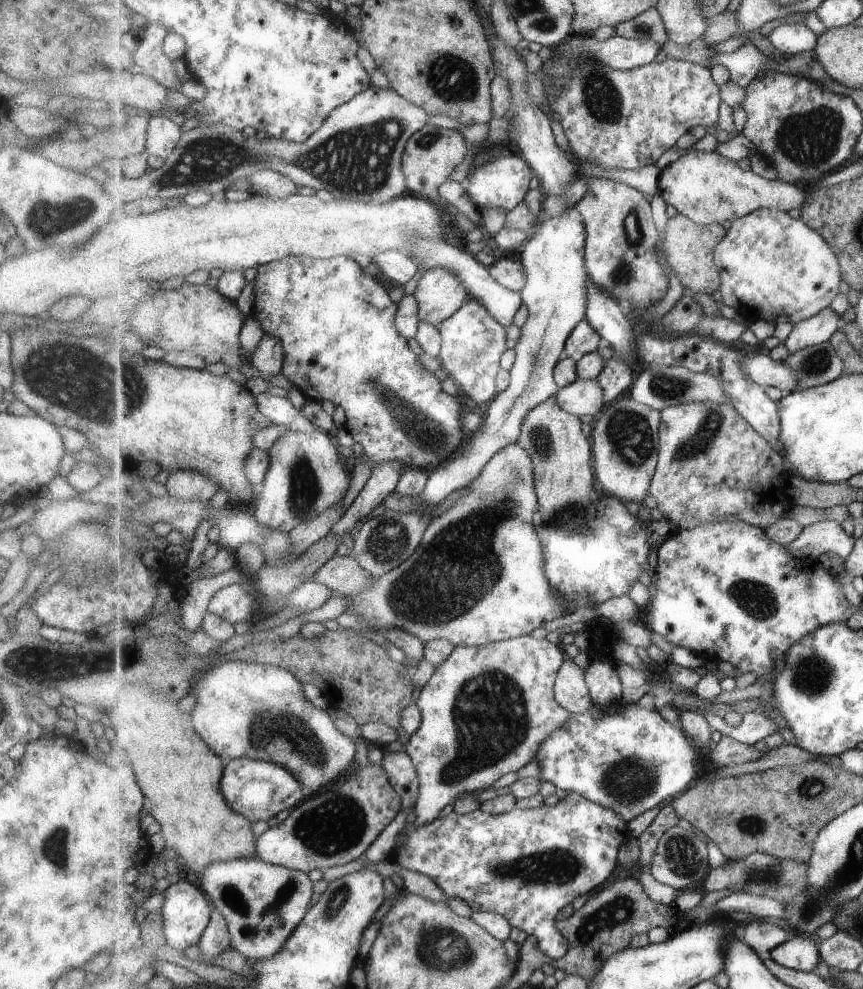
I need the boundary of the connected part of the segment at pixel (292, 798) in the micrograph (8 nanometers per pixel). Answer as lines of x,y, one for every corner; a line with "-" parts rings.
247,757
226,761
221,790
231,808
252,820
254,824
271,820
285,809
291,811
301,806
308,797
302,783
290,770
278,764

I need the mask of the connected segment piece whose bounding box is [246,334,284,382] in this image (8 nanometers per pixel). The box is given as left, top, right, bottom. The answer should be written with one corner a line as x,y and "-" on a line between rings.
264,334
263,340
255,348
254,354
246,357
252,366
261,372
262,378
267,382
282,373
284,365
283,347
279,344
279,340
267,334

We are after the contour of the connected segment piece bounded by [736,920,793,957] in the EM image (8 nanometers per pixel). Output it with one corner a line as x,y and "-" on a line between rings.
755,920
750,924
739,924
736,934
762,957
768,956
772,950
793,937
787,930
763,920

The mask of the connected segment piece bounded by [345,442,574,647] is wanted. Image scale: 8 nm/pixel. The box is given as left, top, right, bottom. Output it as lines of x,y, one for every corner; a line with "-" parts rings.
518,442
504,448
491,458
483,472
466,488
466,491
468,494
465,497
462,497
457,503
449,507
440,517
433,518
423,537
422,545
411,558
408,558
389,574
382,577
374,577
374,582
362,593
347,597
351,599
352,605
345,611
355,611
363,615
364,619
371,621
378,629
385,630
391,627
399,627
417,635
424,643
438,638
445,638
455,643
457,647
481,646
528,635
535,628
541,628
544,622
551,622
554,618
563,617
573,612
574,608
549,586
548,576
545,576
545,548
543,548
536,530
536,526
541,523
541,519
538,514
539,501
534,475
534,462
527,450

